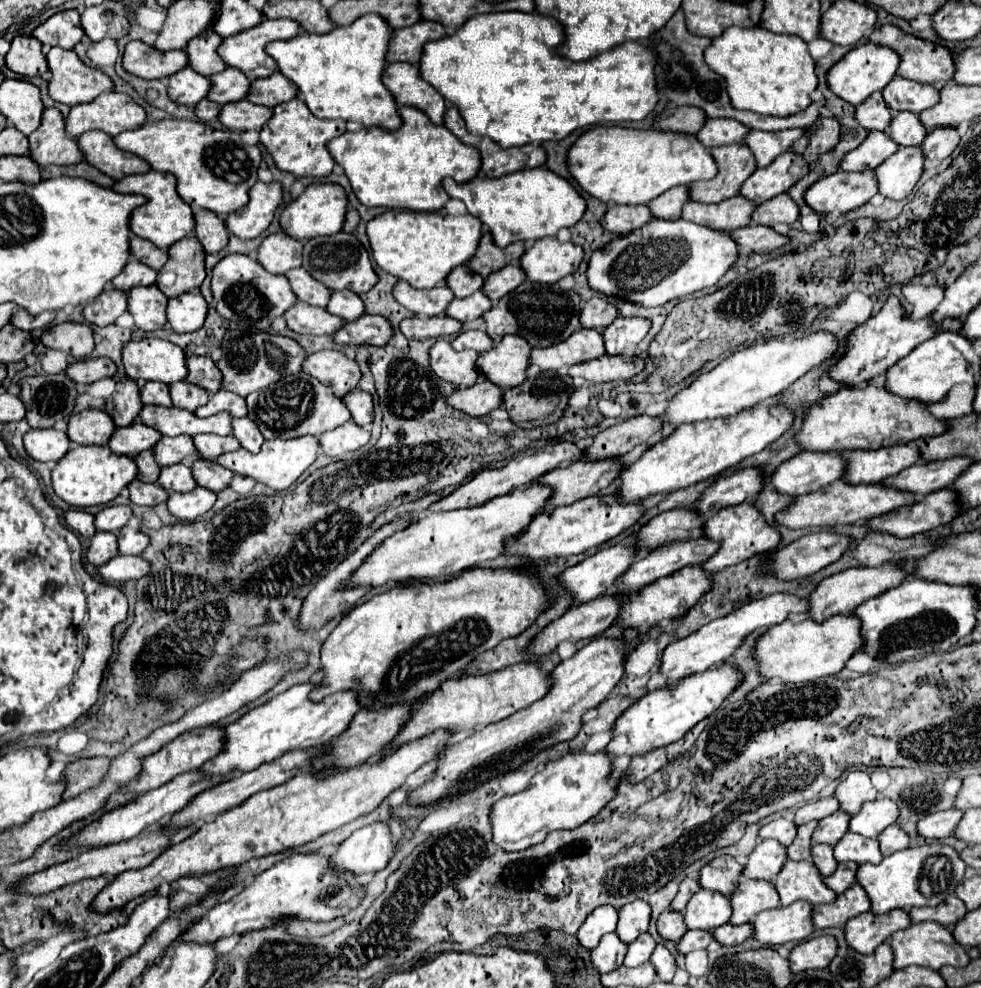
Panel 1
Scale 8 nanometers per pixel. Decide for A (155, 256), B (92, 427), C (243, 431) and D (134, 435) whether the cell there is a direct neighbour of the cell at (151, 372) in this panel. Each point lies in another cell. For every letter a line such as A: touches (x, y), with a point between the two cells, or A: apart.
A: apart
B: apart
C: apart
D: apart

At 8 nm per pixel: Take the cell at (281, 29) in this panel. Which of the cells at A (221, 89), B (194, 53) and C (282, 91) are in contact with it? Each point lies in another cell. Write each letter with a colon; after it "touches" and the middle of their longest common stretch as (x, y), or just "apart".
A: touches (241, 71)
B: touches (220, 55)
C: touches (265, 77)

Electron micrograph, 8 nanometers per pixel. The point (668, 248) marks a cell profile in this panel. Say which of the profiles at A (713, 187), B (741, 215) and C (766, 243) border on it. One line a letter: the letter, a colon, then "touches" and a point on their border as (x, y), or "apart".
A: apart
B: touches (705, 225)
C: touches (734, 239)

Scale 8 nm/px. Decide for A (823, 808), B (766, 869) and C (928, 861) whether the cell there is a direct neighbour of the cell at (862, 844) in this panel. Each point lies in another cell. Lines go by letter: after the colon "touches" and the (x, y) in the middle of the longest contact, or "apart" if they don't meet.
A: apart
B: apart
C: touches (871, 863)

